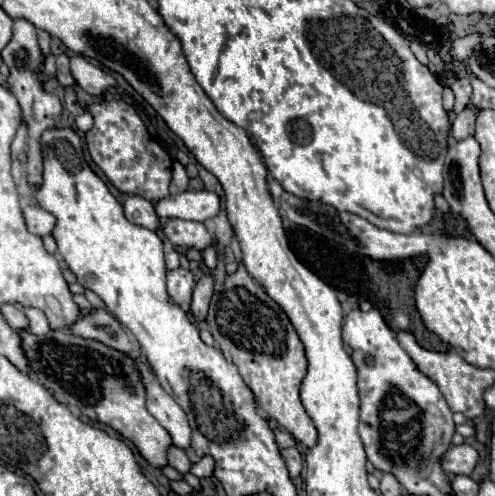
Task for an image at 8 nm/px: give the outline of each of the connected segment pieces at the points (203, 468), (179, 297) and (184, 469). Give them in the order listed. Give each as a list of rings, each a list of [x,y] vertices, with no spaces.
[[[204,455],[196,465],[192,465],[192,473],[196,477],[210,477],[214,471],[214,459],[210,455]]]
[[[176,269],[176,271],[168,271],[168,297],[172,303],[176,305],[186,305],[192,297],[192,287],[194,287],[194,277],[190,271],[186,269]]]
[[[170,447],[170,451],[168,451],[168,461],[170,461],[170,465],[174,467],[174,469],[178,469],[180,473],[190,473],[190,459],[186,457],[186,453],[182,451],[182,449],[178,449],[178,447]]]

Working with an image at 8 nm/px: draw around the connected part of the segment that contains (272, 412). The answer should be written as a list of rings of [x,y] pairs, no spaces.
[[[240,265],[234,275],[228,275],[216,287],[206,321],[218,349],[238,367],[244,383],[254,393],[256,405],[292,433],[296,441],[314,447],[318,433],[298,395],[308,367],[304,345],[280,305],[268,297],[264,287]]]

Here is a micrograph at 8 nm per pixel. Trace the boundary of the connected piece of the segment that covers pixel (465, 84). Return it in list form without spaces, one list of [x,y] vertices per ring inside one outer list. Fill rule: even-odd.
[[[456,79],[454,85],[452,85],[452,91],[454,91],[454,95],[456,95],[454,111],[460,113],[460,111],[468,105],[468,99],[470,99],[470,93],[472,93],[470,81],[468,81],[468,79]]]

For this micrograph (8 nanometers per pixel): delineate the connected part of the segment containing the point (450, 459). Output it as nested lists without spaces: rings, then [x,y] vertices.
[[[472,445],[450,447],[442,459],[442,467],[450,475],[470,475],[478,463],[478,451]]]

